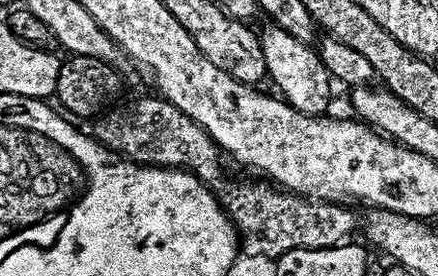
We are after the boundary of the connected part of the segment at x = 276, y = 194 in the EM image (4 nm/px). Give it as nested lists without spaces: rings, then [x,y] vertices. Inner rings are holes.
[[[152,96],[152,98],[135,98],[124,106],[115,104],[109,110],[94,119],[95,141],[106,146],[113,154],[121,154],[131,162],[137,162],[140,166],[166,166],[168,168],[182,168],[190,170],[211,189],[215,199],[223,205],[224,212],[231,217],[235,229],[241,239],[241,246],[248,255],[264,254],[267,257],[278,259],[279,255],[290,250],[324,250],[330,246],[338,246],[355,230],[355,214],[343,204],[333,202],[320,202],[304,198],[301,194],[293,194],[283,187],[272,184],[267,180],[255,180],[259,182],[246,182],[243,178],[230,178],[223,171],[224,159],[218,144],[211,139],[209,132],[201,128],[181,108],[169,104],[164,98]]]

